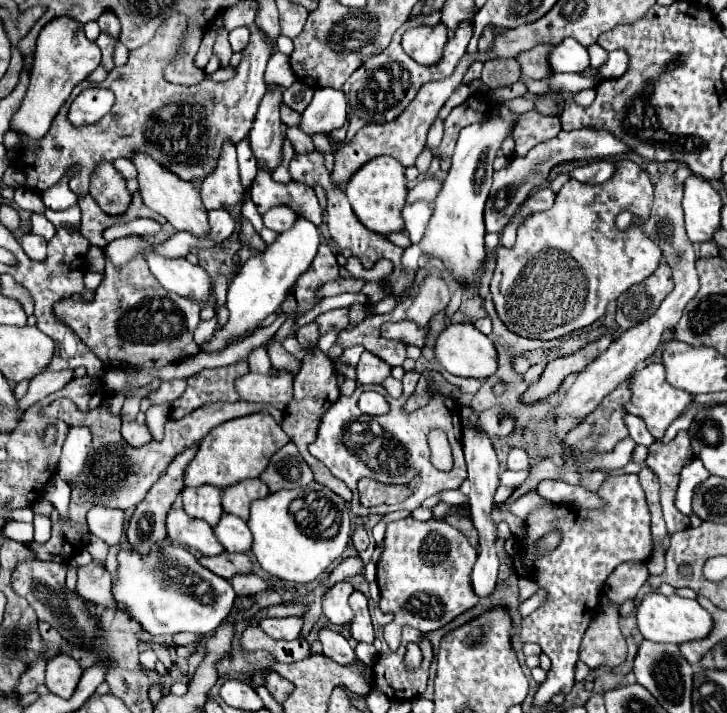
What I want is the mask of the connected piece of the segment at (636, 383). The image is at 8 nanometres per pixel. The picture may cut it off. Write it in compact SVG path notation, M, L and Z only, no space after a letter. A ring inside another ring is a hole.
M650 363L640 371L634 371L630 377L630 389L632 389L632 401L628 403L628 413L638 415L644 419L648 431L660 439L664 435L664 431L668 429L668 425L682 415L682 409L688 405L688 401L692 399L690 393L684 393L682 389L674 389L672 385L668 385L666 377L664 377L664 365L662 363Z

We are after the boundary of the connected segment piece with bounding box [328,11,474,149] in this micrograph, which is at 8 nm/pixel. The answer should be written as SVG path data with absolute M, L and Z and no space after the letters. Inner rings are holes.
M441 11L429 15L420 14L413 19L407 20L402 27L394 33L392 43L390 43L380 55L370 57L362 67L358 67L358 69L352 73L352 77L344 83L344 93L346 93L346 97L348 97L350 127L348 127L346 139L344 139L342 143L336 143L336 141L332 139L332 135L328 135L328 141L330 141L330 145L332 145L334 149L340 149L344 143L348 143L348 141L352 139L352 135L354 135L360 127L364 127L364 125L370 125L370 123L388 123L388 121L396 119L396 117L410 105L410 101L416 97L418 89L420 89L424 83L428 83L428 81L440 81L440 79L446 79L446 77L450 77L450 75L454 73L454 69L456 69L460 57L466 53L468 41L470 41L472 31L474 31L472 23L468 23L468 21L464 21L462 27L456 29L456 35L446 43L442 59L440 59L438 63L430 65L430 67L416 63L416 61L414 61L412 57L408 57L408 55L404 53L404 49L400 47L400 37L402 37L402 33L404 33L406 29L420 24L436 25L440 21ZM378 71L386 71L386 73L388 73L388 87L386 87L386 89L382 89L382 87L378 85L378 81L374 79ZM356 117L358 117L364 125L356 125Z

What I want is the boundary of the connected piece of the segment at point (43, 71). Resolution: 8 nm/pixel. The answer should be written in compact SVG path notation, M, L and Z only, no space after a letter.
M62 15L52 19L40 31L38 43L36 43L36 61L30 75L30 87L18 113L12 117L12 123L10 123L14 131L26 133L28 137L34 137L34 139L48 133L52 117L64 105L70 91L100 65L102 53L98 45L84 35L82 27L84 25L78 23L76 19Z

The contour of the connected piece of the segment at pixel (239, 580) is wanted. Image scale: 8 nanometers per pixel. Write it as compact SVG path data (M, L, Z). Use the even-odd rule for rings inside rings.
M254 573L234 575L234 577L230 579L230 583L232 583L232 587L234 587L234 591L236 591L238 595L254 595L254 593L258 593L258 591L268 589L266 581L262 581L262 579L260 579L258 575L254 575Z

